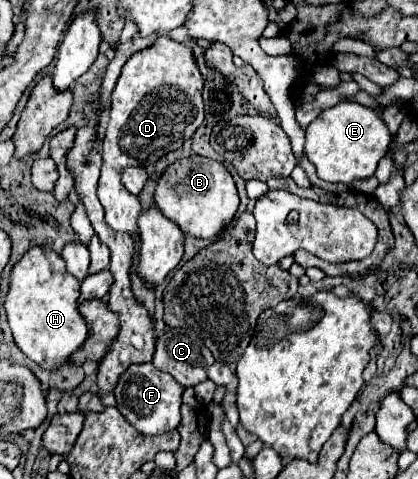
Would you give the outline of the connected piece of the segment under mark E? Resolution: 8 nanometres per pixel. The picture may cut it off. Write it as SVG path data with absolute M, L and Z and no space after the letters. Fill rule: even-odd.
M341 101L331 109L325 109L309 127L305 153L317 169L317 177L327 183L353 183L367 179L375 173L381 157L387 153L391 133L381 117L359 103Z

